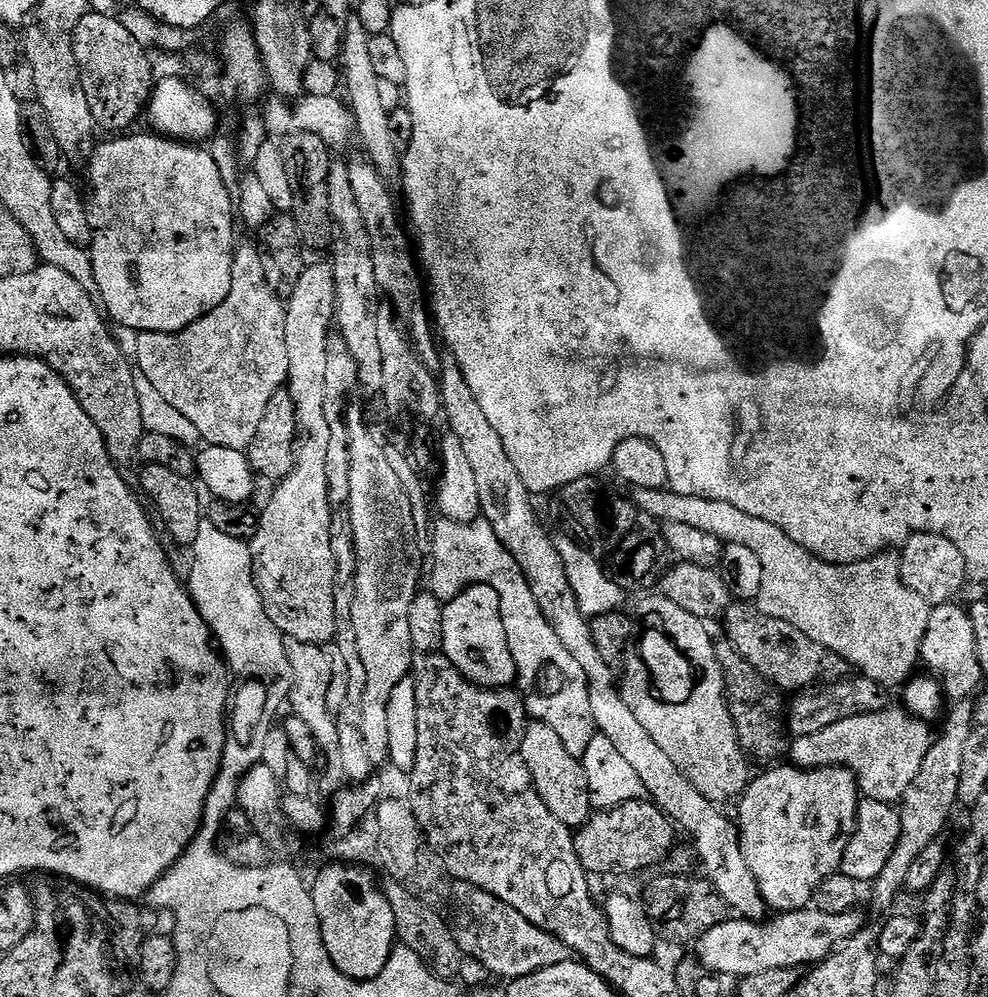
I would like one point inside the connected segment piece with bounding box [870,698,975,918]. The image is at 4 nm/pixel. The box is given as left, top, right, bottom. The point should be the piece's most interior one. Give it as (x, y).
(924, 810)

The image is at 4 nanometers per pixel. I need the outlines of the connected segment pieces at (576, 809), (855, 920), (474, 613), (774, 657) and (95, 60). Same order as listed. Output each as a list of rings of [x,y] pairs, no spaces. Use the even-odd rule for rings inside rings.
[[[532,720],[524,729],[520,758],[530,770],[530,778],[542,802],[546,802],[550,814],[554,814],[554,818],[558,818],[558,822],[562,822],[567,828],[579,830],[594,811],[581,757],[570,754],[570,750],[566,750],[562,743],[562,738],[558,738],[557,732],[550,730],[550,726],[540,720]]]
[[[809,906],[797,912],[779,913],[772,918],[776,920],[769,919],[767,922],[729,918],[706,930],[706,934],[695,941],[695,955],[711,972],[737,978],[758,974],[758,970],[778,970],[778,966],[800,970],[803,964],[815,966],[827,960],[841,944],[858,934],[866,924],[858,913],[856,910],[823,912]]]
[[[472,584],[443,605],[443,653],[457,672],[471,684],[489,690],[504,690],[516,680],[516,663],[510,654],[506,626],[502,626],[502,610],[498,590],[488,584]]]
[[[732,602],[722,615],[723,635],[776,688],[784,694],[799,694],[811,689],[824,672],[824,647],[802,634],[798,626],[782,622],[782,618],[770,618],[752,602]]]
[[[96,11],[86,13],[72,36],[82,90],[86,90],[86,102],[90,102],[90,114],[94,114],[97,129],[112,132],[108,134],[124,134],[139,116],[145,115],[148,101],[152,99],[154,75],[148,61],[149,49],[126,30],[123,19],[116,17],[115,20]]]

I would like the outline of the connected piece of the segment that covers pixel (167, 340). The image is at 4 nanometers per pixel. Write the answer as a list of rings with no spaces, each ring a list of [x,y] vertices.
[[[237,243],[235,253],[232,257],[232,285],[230,286],[230,294],[226,294],[222,306],[210,310],[210,314],[206,314],[198,322],[186,326],[181,332],[139,333],[139,335],[135,337],[135,367],[142,374],[146,374],[146,378],[150,378],[151,384],[158,389],[158,394],[162,394],[162,398],[166,398],[166,402],[170,402],[170,406],[175,406],[181,414],[186,414],[186,418],[190,418],[190,422],[194,422],[194,426],[198,426],[205,445],[211,446],[217,444],[223,448],[244,452],[254,442],[254,434],[258,434],[258,422],[262,422],[262,414],[266,414],[266,406],[270,406],[270,398],[274,398],[274,394],[281,391],[288,382],[290,358],[286,355],[287,313],[288,309],[285,301],[274,290],[270,290],[270,282],[266,282],[266,269],[262,266],[259,247],[257,247],[255,243]]]

